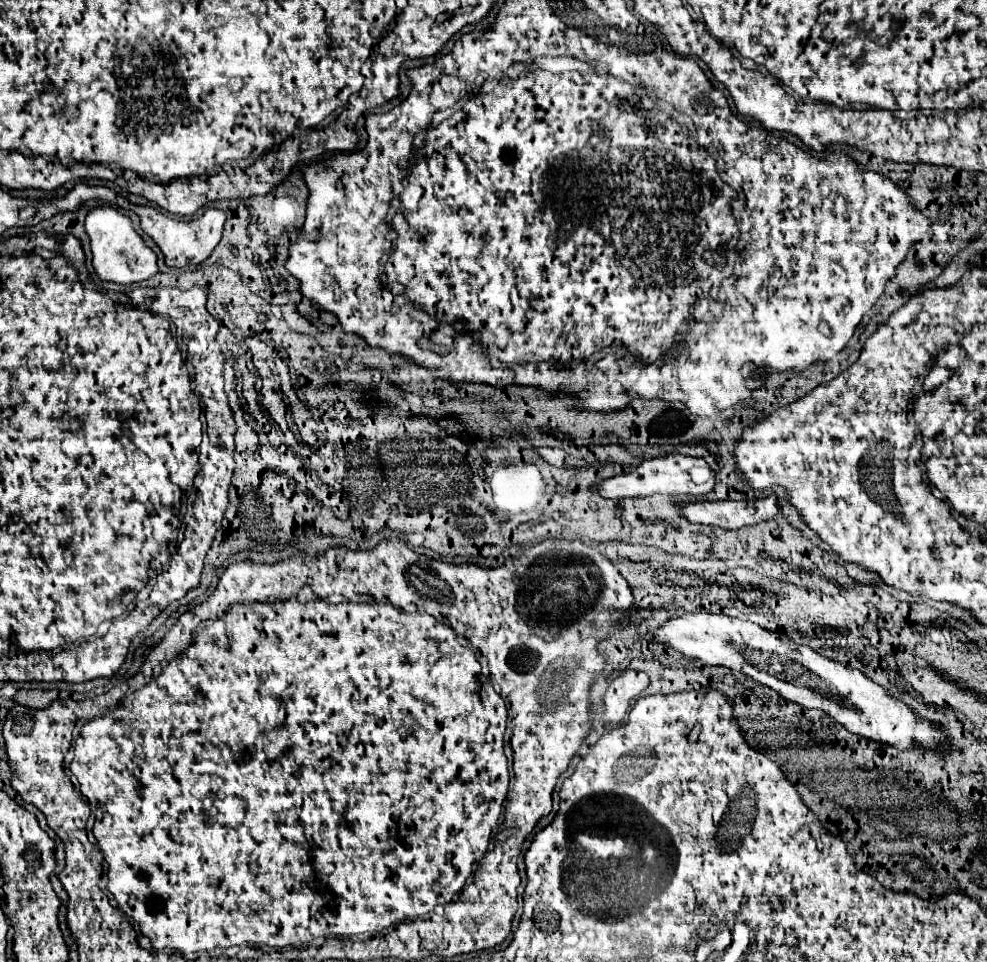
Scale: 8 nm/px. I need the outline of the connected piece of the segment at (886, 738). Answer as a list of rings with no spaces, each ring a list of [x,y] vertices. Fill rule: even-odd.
[[[705,611],[685,613],[681,617],[667,619],[655,631],[653,643],[661,643],[689,659],[701,661],[703,665],[723,665],[727,669],[741,671],[771,687],[787,701],[801,707],[823,709],[835,721],[861,737],[883,741],[899,749],[911,747],[913,743],[929,749],[941,749],[947,741],[943,731],[935,729],[927,719],[919,719],[905,703],[889,697],[859,669],[831,661],[813,649],[801,649],[801,645],[795,645],[787,637],[761,629],[751,621]]]

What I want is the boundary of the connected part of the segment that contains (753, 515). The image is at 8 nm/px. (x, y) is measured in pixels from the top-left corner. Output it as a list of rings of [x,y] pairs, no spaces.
[[[767,495],[755,501],[697,501],[681,507],[681,513],[691,523],[717,525],[723,529],[741,529],[745,525],[757,525],[779,515],[779,503],[775,495]]]

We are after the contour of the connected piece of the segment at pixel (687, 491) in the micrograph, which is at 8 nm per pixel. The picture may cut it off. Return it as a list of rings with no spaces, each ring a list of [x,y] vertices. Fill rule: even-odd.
[[[669,453],[665,457],[653,457],[647,459],[635,467],[631,467],[629,473],[611,477],[603,481],[597,489],[603,497],[607,499],[623,499],[623,497],[647,497],[653,493],[663,493],[663,495],[707,495],[715,487],[715,475],[705,481],[703,485],[697,485],[691,481],[691,475],[687,471],[687,455],[681,453]]]

